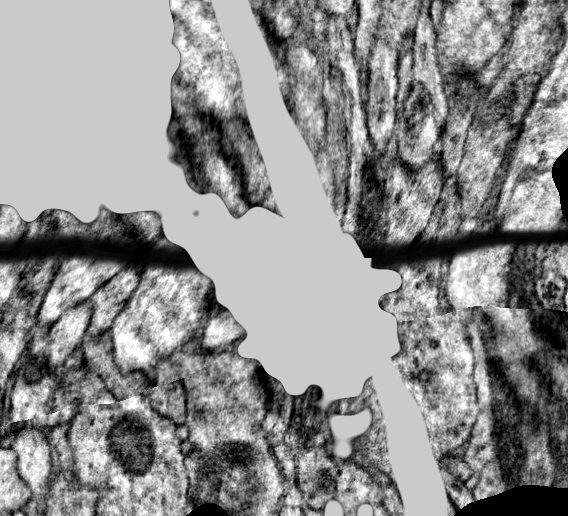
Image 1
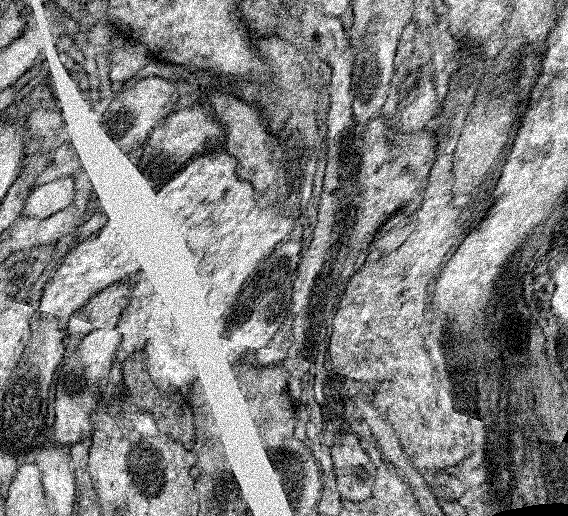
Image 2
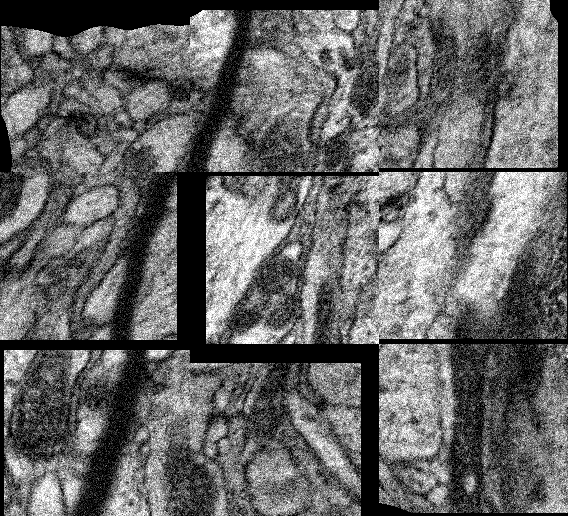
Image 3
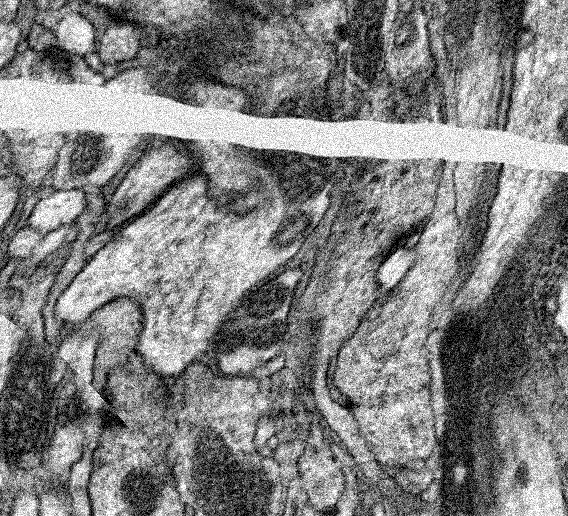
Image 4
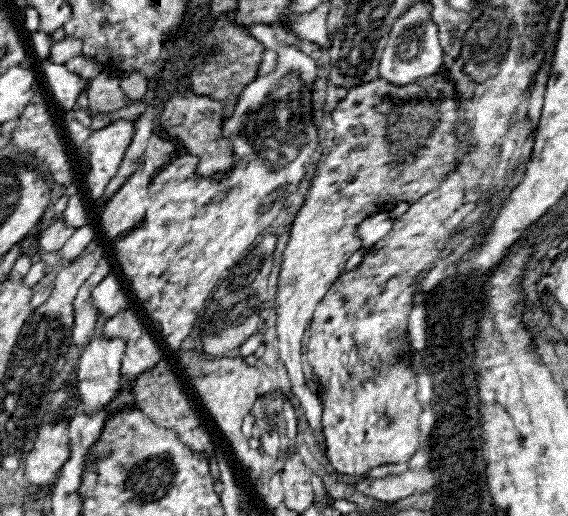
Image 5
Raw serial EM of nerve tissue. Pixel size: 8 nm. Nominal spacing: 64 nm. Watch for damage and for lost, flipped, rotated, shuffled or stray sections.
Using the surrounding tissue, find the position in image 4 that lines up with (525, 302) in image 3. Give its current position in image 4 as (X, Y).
(513, 307)

